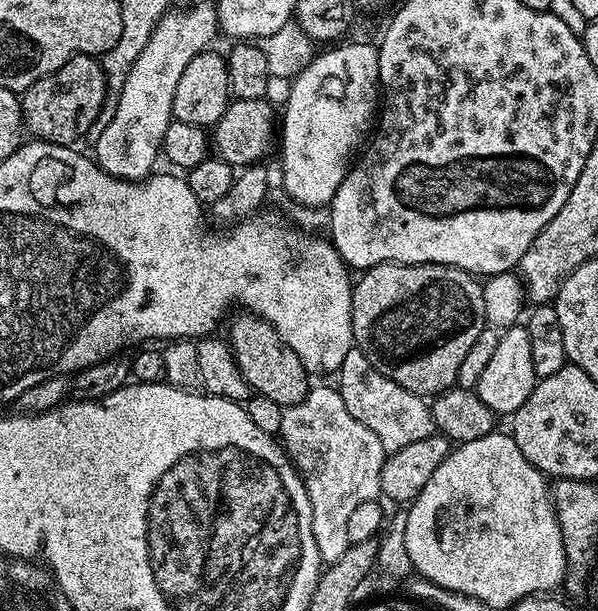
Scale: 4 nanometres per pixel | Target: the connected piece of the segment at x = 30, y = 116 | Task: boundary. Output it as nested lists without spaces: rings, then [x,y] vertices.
[[[74,55],[61,69],[41,77],[33,85],[29,85],[22,92],[23,125],[28,132],[31,131],[36,140],[45,143],[61,143],[64,145],[74,144],[74,139],[79,139],[99,119],[99,110],[105,99],[107,89],[107,75],[103,71],[103,64],[94,55]]]

